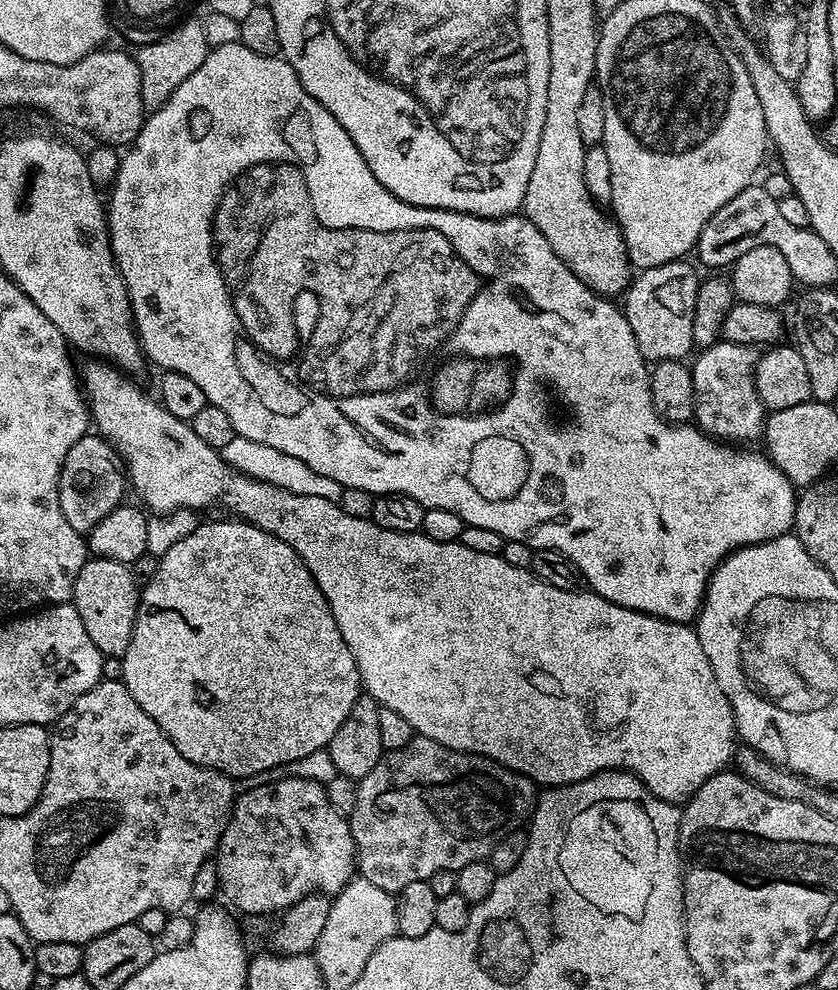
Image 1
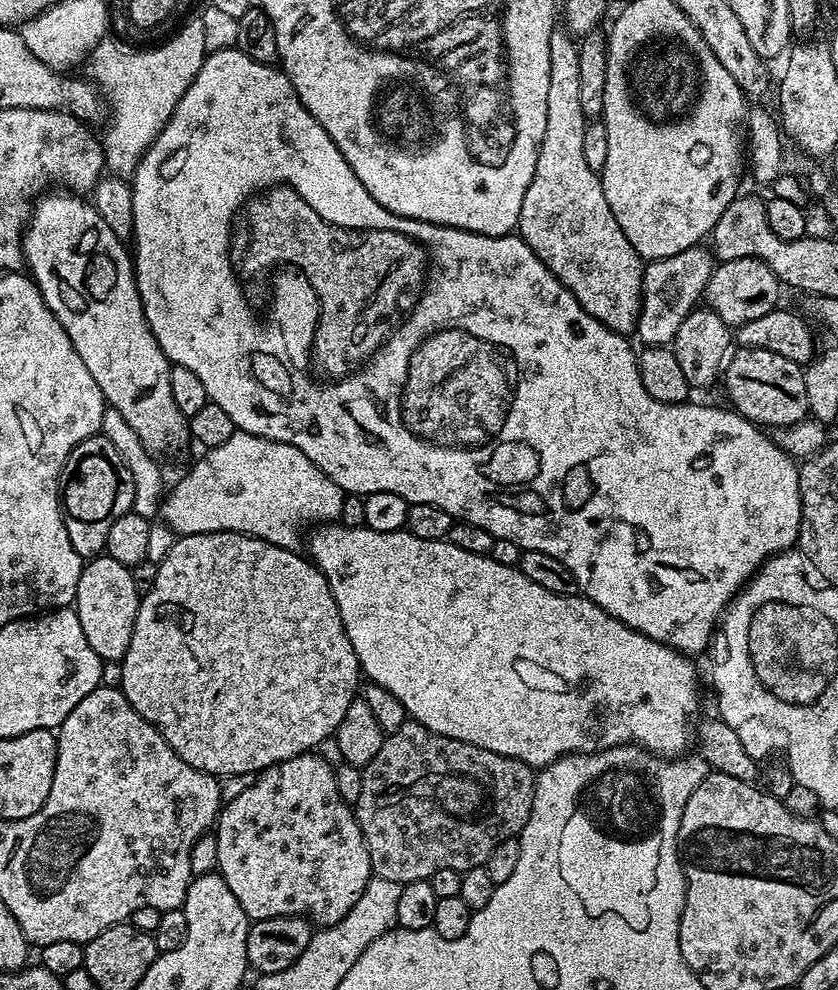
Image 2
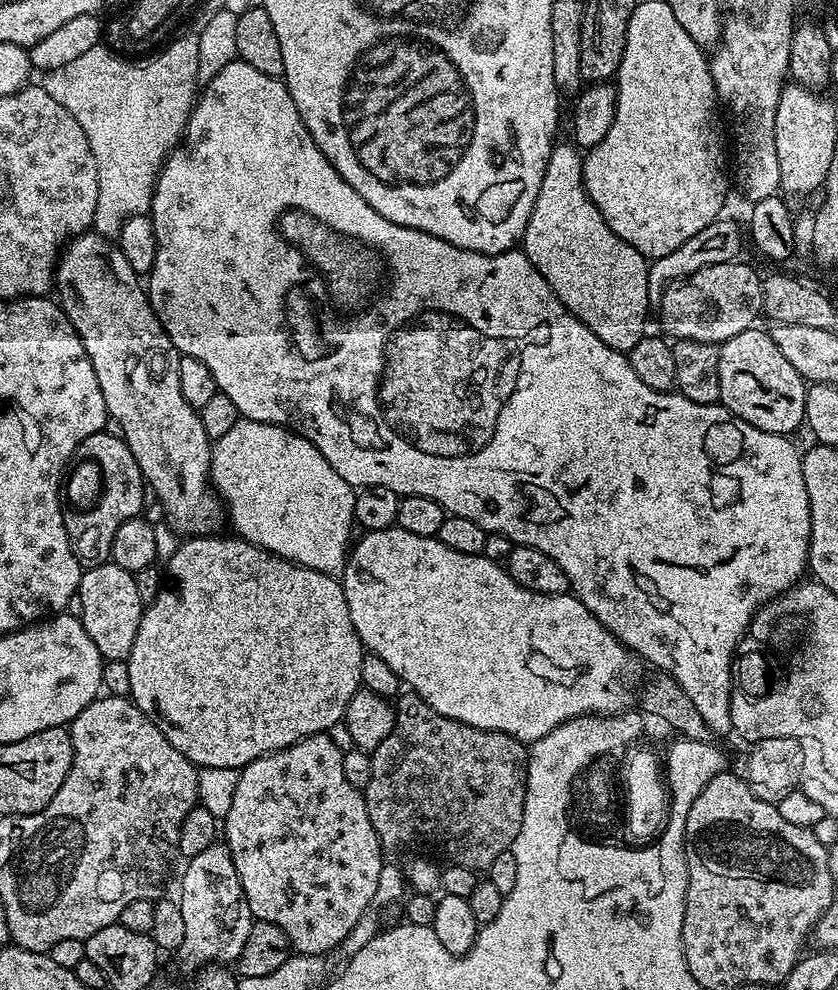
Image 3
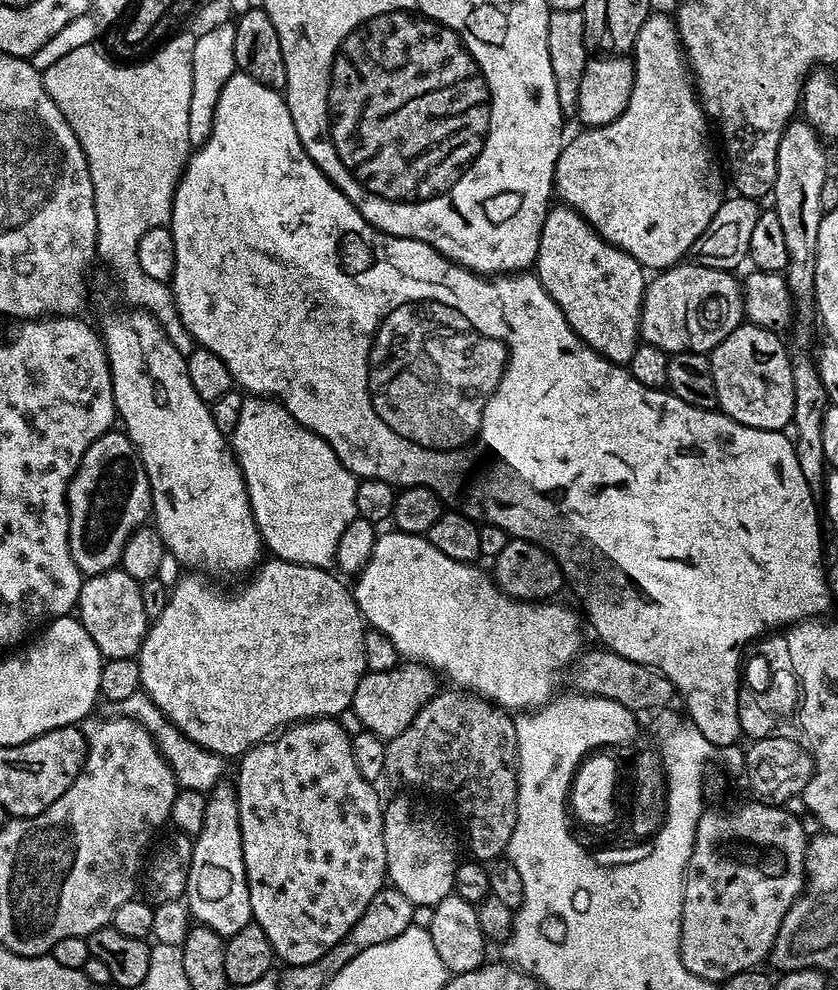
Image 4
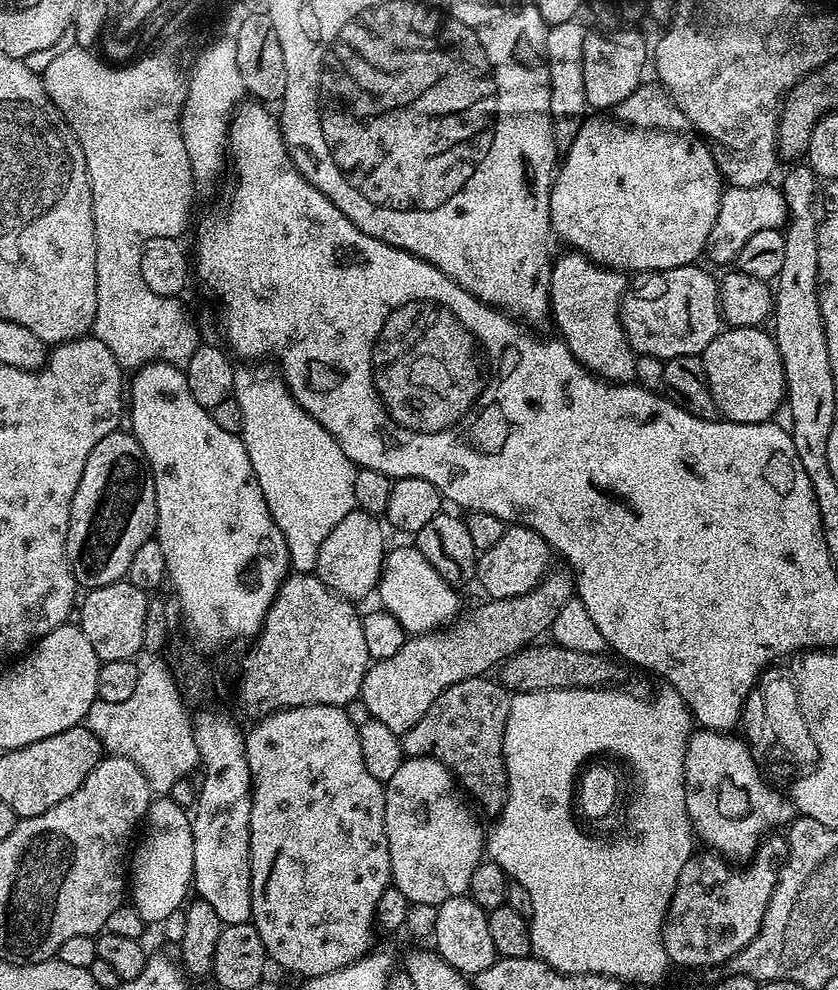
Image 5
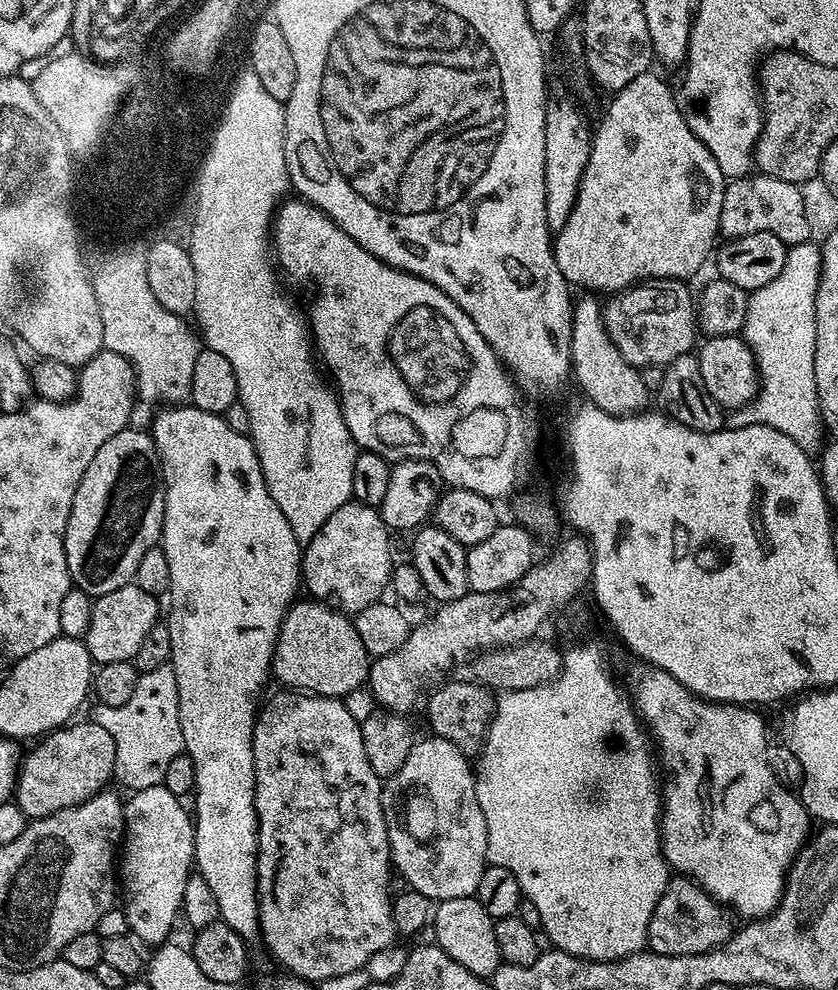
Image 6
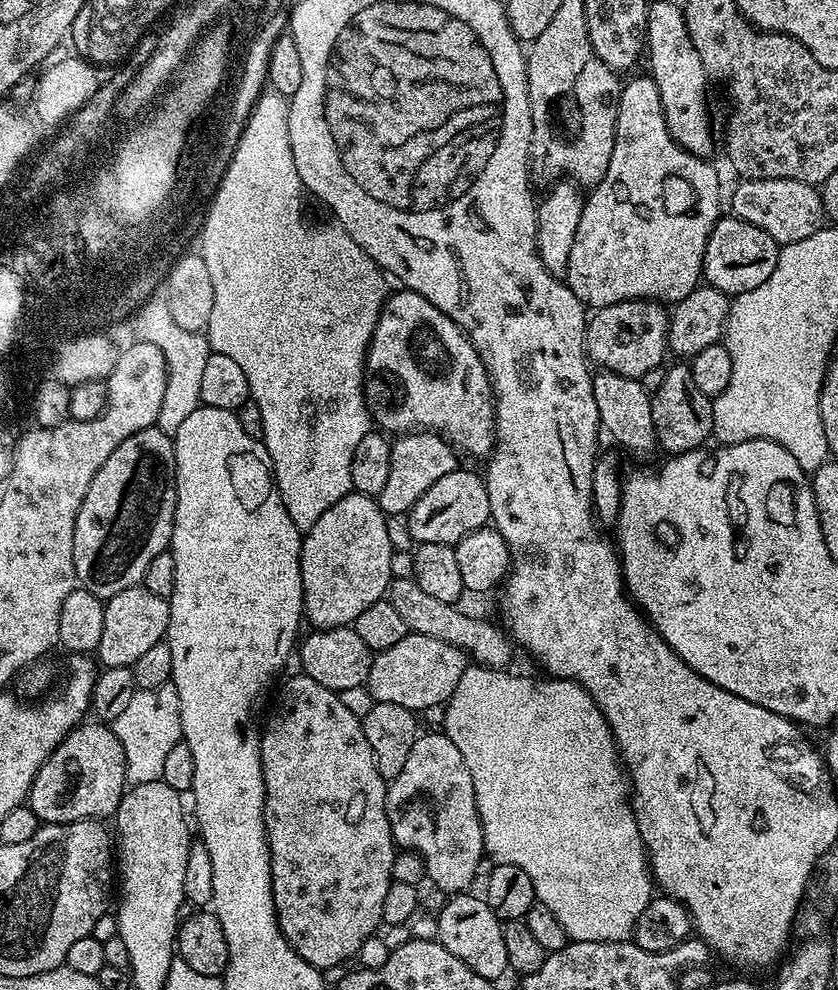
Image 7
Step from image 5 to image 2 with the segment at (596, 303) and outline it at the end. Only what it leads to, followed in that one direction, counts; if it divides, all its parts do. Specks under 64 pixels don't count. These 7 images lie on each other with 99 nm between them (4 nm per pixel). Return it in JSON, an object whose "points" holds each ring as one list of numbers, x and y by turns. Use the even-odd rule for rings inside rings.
{"points":[[553,31,550,38,550,86,546,93,546,134,542,134,542,146,538,150,538,162,534,166,534,178,526,186,526,198,522,198,522,214,518,234,534,250,536,257,555,274,562,286,578,298,582,310,610,330,621,334,635,333,640,317,640,295,644,292,645,261,630,246,622,226,618,226,610,211,610,202,602,194,599,175,586,163,582,145,590,120,582,114,577,41,567,31]]}

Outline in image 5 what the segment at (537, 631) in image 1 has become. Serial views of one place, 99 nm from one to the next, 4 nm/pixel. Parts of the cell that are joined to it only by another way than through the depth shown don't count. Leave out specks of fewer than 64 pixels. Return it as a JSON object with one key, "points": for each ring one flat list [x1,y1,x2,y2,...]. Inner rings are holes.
{"points":[[415,546,396,548,393,552,391,549,385,555,378,585,378,604,398,620,405,633,423,634,445,627,461,611,460,596,456,592,459,591,444,581,442,574,422,558]]}

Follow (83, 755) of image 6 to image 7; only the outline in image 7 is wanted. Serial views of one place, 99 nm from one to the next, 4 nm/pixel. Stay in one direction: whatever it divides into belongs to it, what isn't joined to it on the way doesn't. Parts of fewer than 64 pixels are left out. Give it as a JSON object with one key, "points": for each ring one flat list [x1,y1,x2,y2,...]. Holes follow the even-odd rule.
{"points":[[81,722,56,747,38,770,28,791,27,807,46,824,115,817,126,785,126,754,113,729,104,722]]}

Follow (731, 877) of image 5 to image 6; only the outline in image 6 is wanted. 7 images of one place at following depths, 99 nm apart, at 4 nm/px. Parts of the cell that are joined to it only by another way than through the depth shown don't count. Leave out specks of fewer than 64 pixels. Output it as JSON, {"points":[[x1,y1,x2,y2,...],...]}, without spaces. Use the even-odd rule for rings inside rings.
{"points":[[673,875,662,898,658,898,658,906,654,906,654,914,650,914,647,951,667,956,702,954,729,940,734,931,731,919,729,909,709,896,691,876]]}

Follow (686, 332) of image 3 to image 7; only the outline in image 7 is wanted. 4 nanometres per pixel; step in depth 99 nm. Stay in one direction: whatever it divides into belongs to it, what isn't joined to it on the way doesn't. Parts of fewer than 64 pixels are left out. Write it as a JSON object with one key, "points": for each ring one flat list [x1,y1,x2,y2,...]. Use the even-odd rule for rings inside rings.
{"points":[[627,300,611,304,605,308,597,308,588,316,588,328,584,331,584,351,597,369,605,372,617,372,623,376,642,377,646,370,654,370,665,363,664,356,668,351,668,318,669,313,663,312,661,305,646,300]]}

